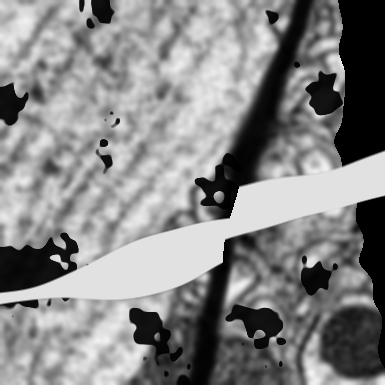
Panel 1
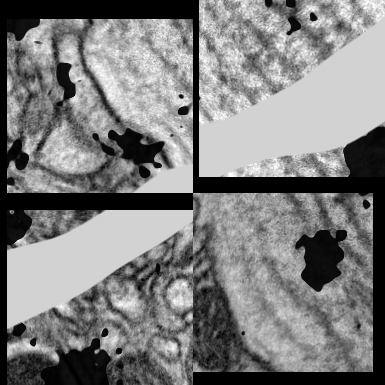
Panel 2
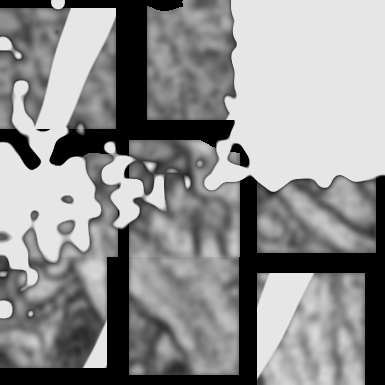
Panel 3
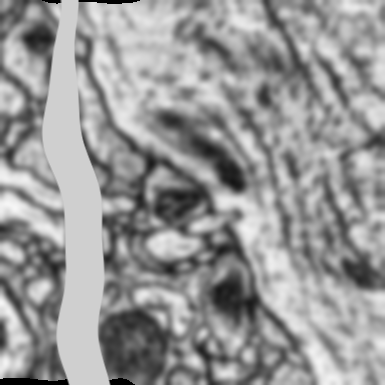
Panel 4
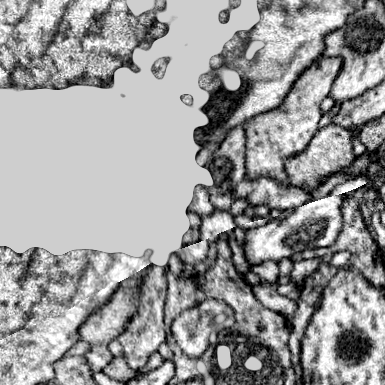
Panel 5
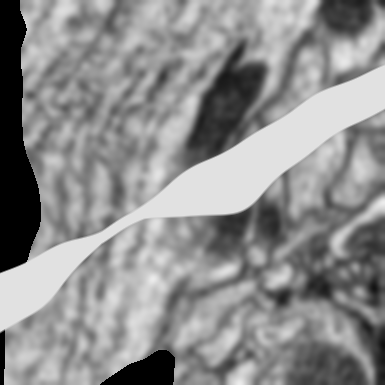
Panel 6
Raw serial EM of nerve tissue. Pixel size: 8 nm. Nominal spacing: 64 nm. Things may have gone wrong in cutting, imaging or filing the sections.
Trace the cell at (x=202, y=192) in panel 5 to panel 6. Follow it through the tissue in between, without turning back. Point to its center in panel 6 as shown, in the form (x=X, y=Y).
(x=257, y=259)

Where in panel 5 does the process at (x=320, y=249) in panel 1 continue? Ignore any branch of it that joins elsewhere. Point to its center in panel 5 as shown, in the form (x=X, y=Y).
(x=302, y=270)

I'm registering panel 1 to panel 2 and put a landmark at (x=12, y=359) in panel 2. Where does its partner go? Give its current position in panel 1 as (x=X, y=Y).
(x=372, y=312)

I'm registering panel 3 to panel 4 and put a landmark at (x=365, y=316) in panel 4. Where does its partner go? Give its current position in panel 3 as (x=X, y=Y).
(x=360, y=375)

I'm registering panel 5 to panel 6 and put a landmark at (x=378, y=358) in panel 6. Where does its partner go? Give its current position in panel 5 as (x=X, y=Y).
(x=296, y=358)

